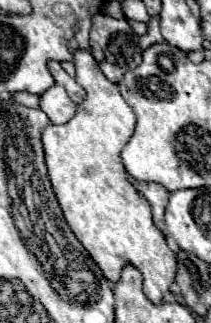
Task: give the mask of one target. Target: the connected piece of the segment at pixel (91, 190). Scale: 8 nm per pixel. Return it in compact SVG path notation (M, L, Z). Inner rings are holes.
M76 51L74 53L74 65L76 65L76 81L84 87L86 99L78 105L76 115L64 123L64 125L48 125L42 133L44 153L46 153L46 165L48 175L52 181L52 187L56 191L58 203L64 211L64 217L78 237L78 241L84 245L84 249L90 253L90 257L98 263L98 267L104 271L104 277L112 283L118 283L120 273L126 265L134 265L144 275L144 293L154 303L160 305L164 301L164 293L174 283L176 275L176 255L166 245L166 237L152 221L152 211L146 199L138 195L134 179L126 173L120 153L128 139L134 133L136 115L130 109L130 105L124 101L124 97L118 91L118 85L108 81L104 73L98 67L98 61L92 57L90 51Z

